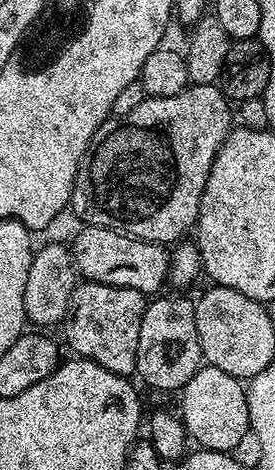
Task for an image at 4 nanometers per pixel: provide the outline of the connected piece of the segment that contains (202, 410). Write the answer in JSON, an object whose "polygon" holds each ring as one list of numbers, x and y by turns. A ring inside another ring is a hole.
{"polygon":[[209,365,199,367,191,379,182,386,182,424,186,427,187,436,194,439,199,448,208,451,233,452,233,447,242,443,242,438,250,431,250,418,248,417,248,401,246,400,246,387,224,369,216,369]]}

